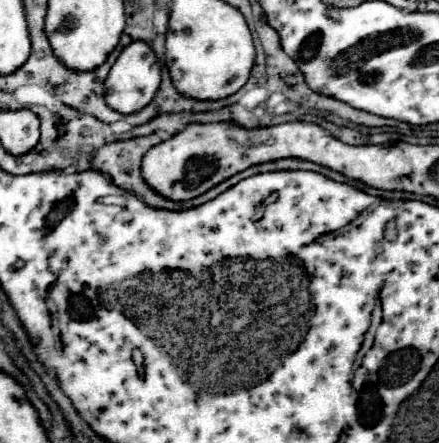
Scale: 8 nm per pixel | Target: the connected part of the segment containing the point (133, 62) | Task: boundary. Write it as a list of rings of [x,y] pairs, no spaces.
[[[137,40],[137,42],[131,42],[113,64],[105,80],[105,102],[109,108],[113,108],[119,114],[135,114],[153,100],[159,84],[161,84],[161,70],[159,70],[157,58],[147,42]]]

